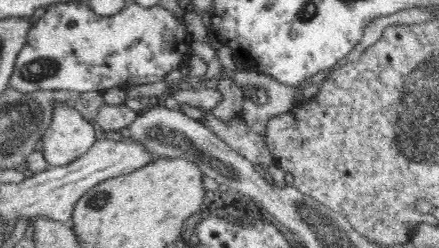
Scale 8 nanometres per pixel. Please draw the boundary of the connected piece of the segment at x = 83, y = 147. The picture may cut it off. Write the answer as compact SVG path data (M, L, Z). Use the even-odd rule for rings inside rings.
M56 104L54 112L52 112L52 122L42 136L42 140L44 141L42 152L50 167L65 166L65 164L76 160L76 158L90 151L90 148L96 141L96 130L93 123L85 120L82 114L79 114L68 104Z

